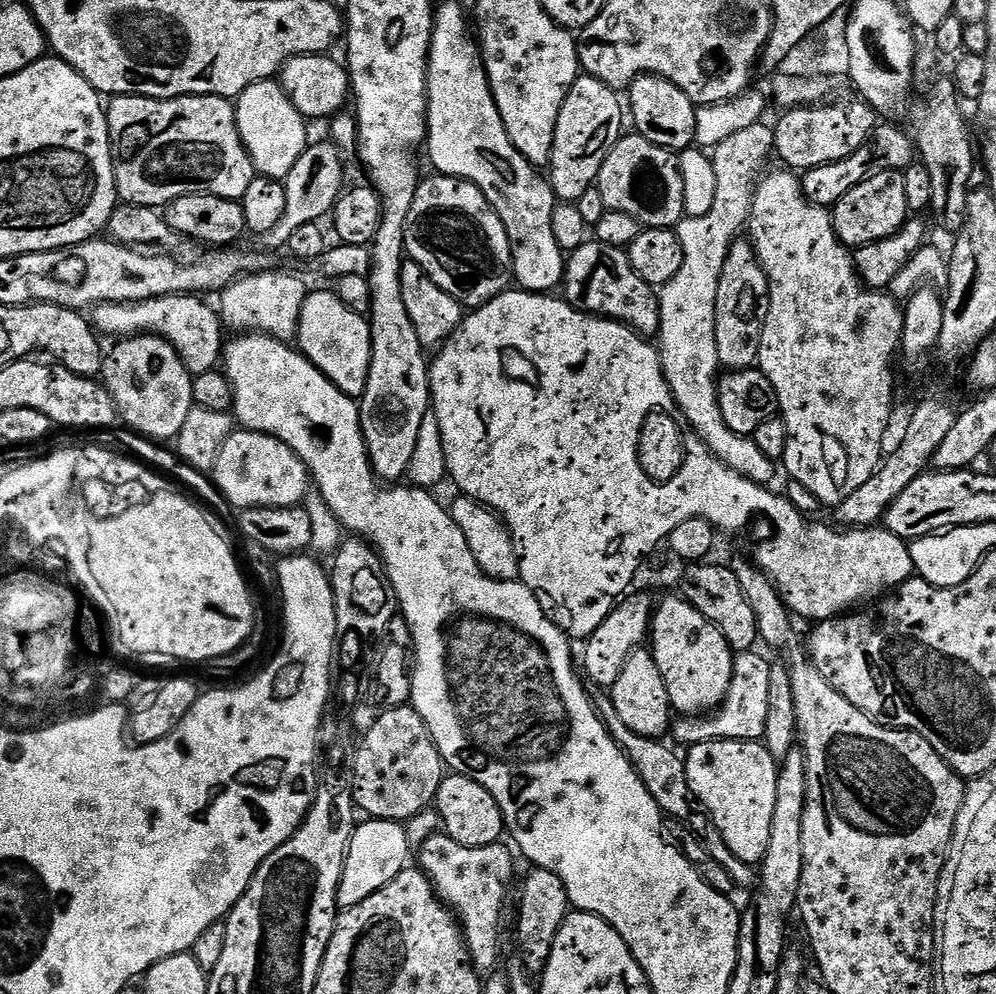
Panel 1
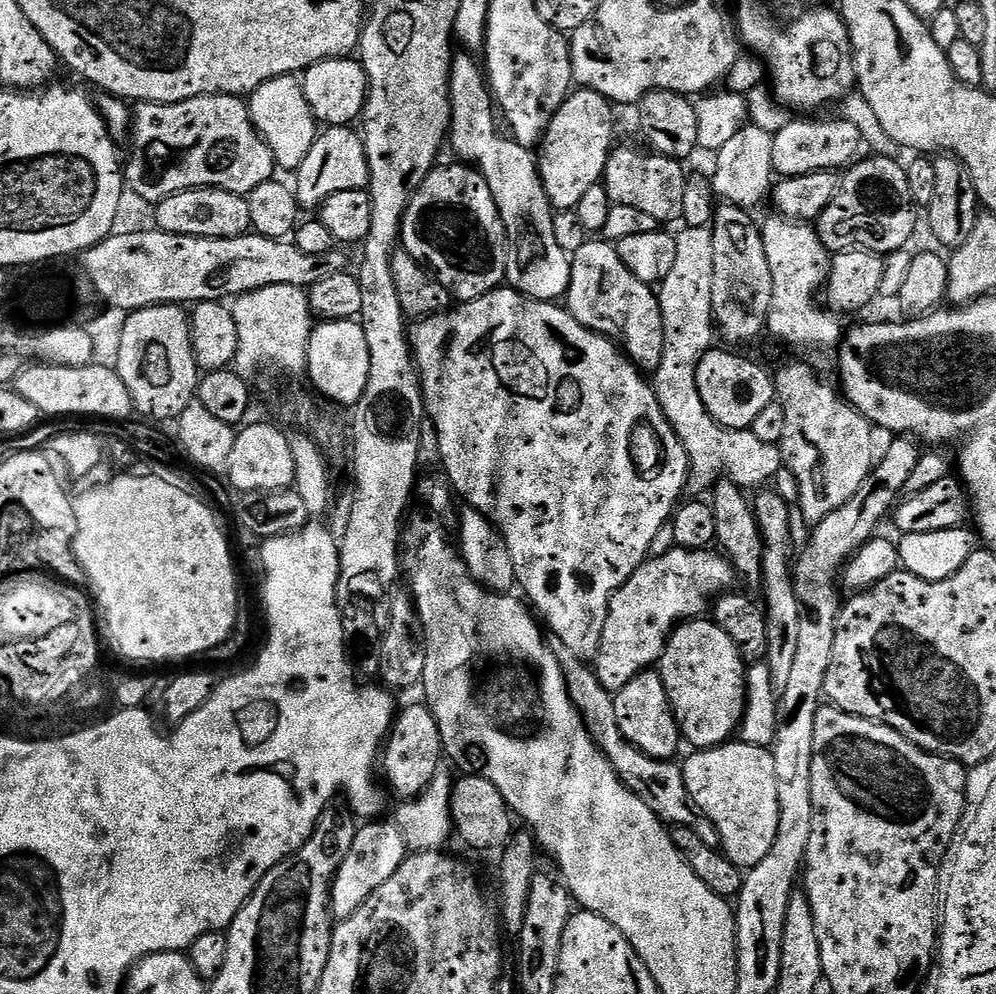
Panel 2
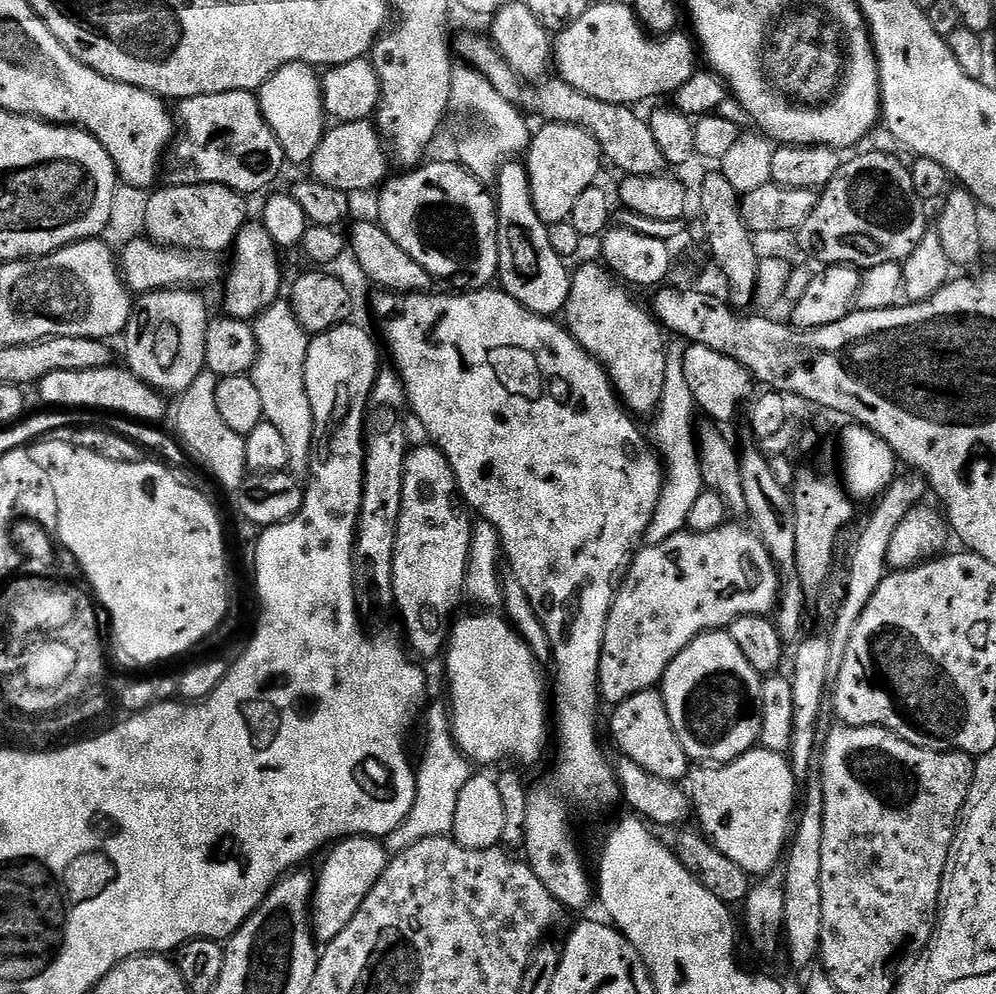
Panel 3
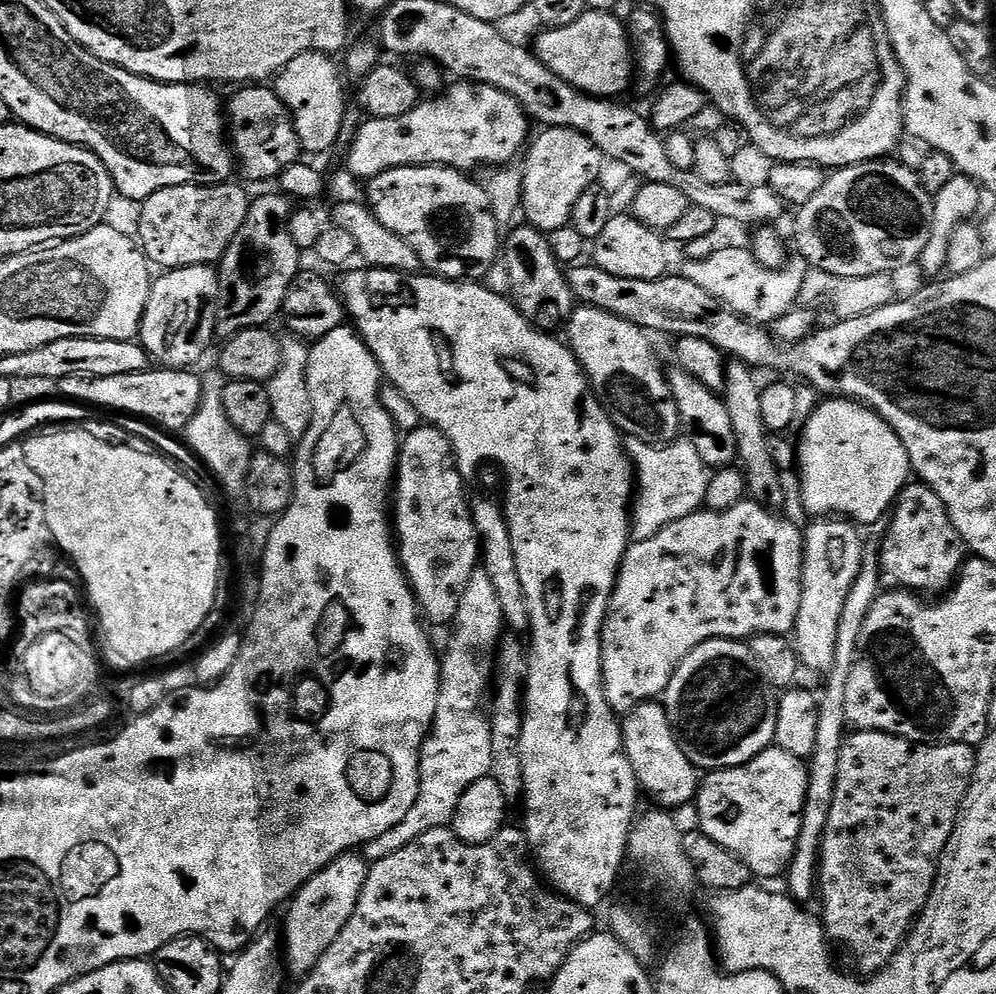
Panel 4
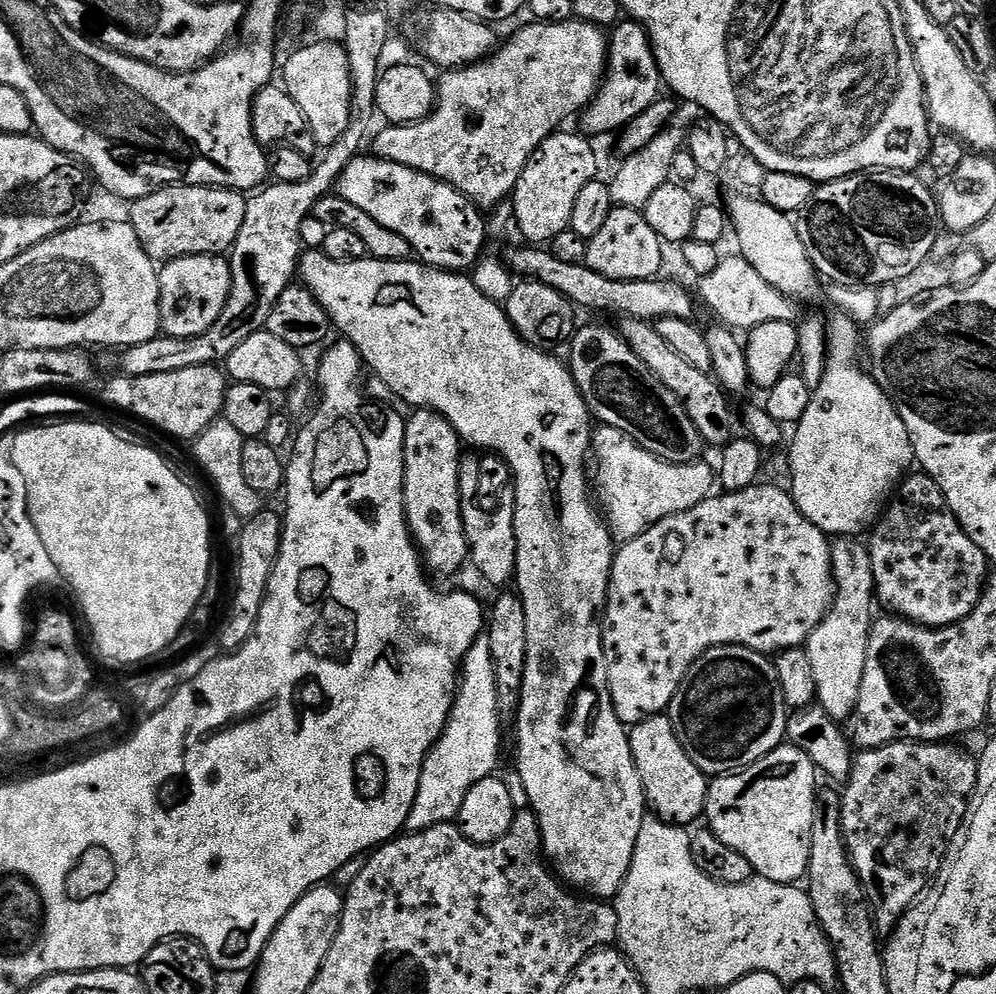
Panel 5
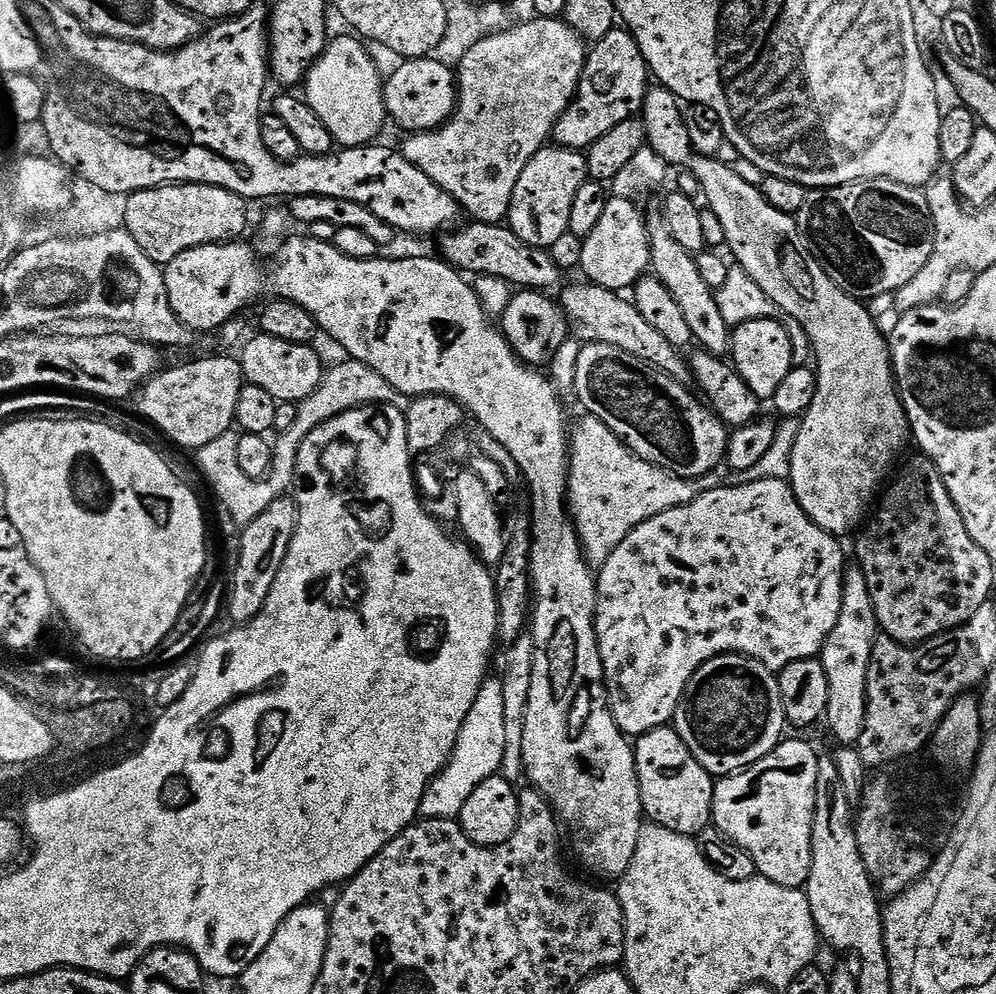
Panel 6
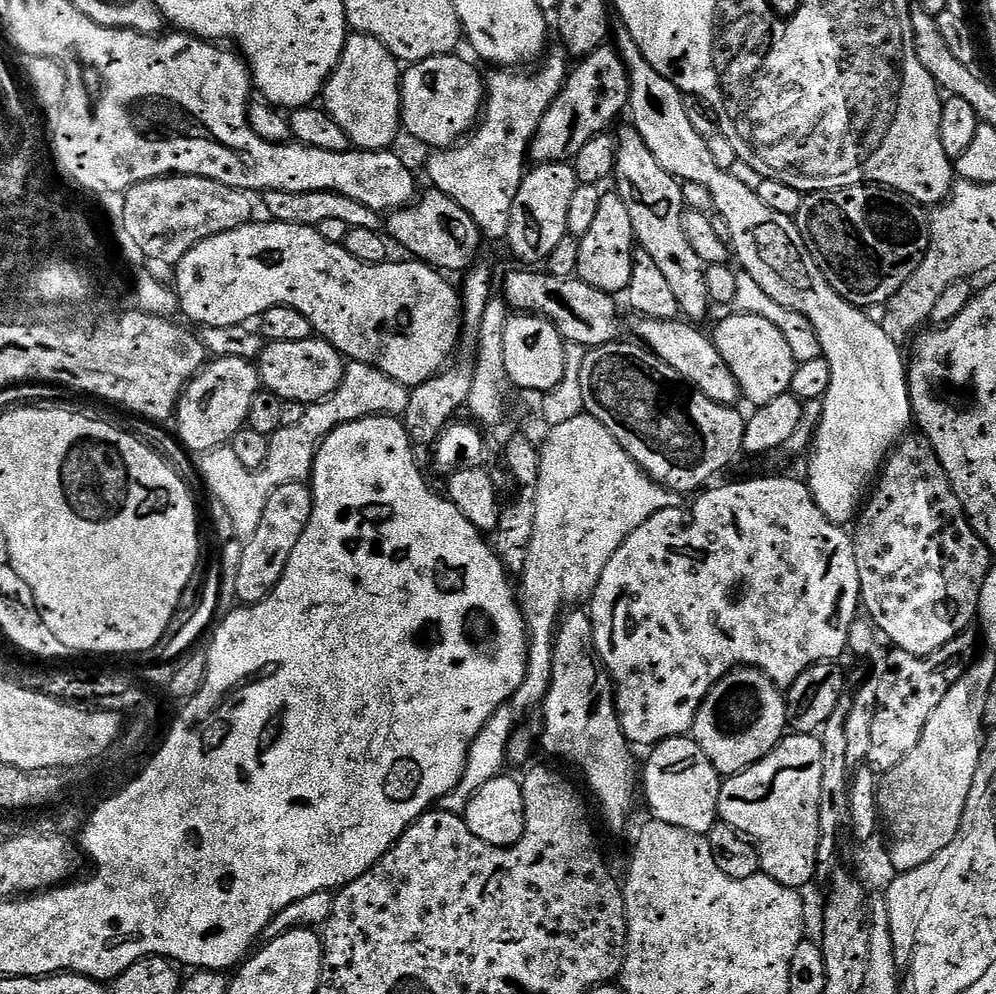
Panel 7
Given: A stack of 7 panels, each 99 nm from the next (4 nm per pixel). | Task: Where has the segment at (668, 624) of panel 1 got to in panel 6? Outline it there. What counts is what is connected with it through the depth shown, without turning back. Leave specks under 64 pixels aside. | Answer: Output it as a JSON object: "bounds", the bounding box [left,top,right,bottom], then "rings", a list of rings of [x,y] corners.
{"bounds":[674,652,785,778],"rings":[[[726,652],[723,656],[710,658],[710,662],[706,662],[690,678],[684,697],[676,707],[674,727],[682,742],[686,742],[690,754],[698,758],[698,762],[713,778],[730,776],[733,772],[742,772],[757,764],[785,739],[784,709],[780,707],[780,697],[773,687],[777,680],[777,673],[770,671],[765,664],[753,656],[740,656],[737,652]]]}

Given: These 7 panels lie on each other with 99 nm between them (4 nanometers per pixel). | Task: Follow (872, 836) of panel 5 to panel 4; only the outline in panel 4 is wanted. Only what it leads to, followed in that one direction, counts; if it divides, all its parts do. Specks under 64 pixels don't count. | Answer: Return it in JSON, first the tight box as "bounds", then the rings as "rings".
{"bounds":[818,731,977,974],"rings":[[[853,731],[851,735],[845,739],[842,746],[842,754],[838,758],[838,782],[834,790],[834,806],[830,806],[830,818],[828,819],[828,829],[824,831],[824,843],[820,846],[820,878],[818,881],[819,895],[824,895],[824,920],[822,916],[822,927],[824,935],[828,937],[833,945],[841,944],[848,951],[850,959],[856,963],[856,968],[860,972],[868,972],[867,974],[879,974],[883,968],[894,958],[894,954],[904,947],[909,932],[915,926],[920,913],[927,905],[927,900],[931,896],[932,888],[936,886],[936,873],[938,871],[938,861],[945,855],[948,843],[952,841],[952,833],[956,831],[956,825],[962,815],[964,800],[968,797],[968,788],[971,786],[972,775],[976,769],[977,749],[971,744],[913,744],[911,740],[904,740],[901,736],[891,736],[885,732],[857,732]]]}

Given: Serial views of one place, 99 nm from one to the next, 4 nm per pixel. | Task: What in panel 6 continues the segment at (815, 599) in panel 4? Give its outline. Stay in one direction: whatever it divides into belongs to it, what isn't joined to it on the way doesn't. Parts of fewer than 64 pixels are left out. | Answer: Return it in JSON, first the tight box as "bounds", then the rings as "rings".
{"bounds":[819,566,878,746],"rings":[[[859,566],[844,569],[842,586],[842,614],[838,614],[838,626],[830,630],[819,659],[826,670],[826,682],[830,686],[826,725],[840,746],[856,746],[866,722],[866,682],[870,670],[870,658],[878,635],[874,614],[874,602],[870,602],[870,590],[866,587],[866,574]]]}

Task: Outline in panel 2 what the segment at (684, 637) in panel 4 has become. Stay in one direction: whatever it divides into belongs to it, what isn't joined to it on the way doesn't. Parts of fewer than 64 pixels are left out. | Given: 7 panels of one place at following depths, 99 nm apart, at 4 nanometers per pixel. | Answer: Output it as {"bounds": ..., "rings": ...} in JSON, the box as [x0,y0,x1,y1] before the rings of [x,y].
{"bounds":[594,547,737,694],"rings":[[[674,547],[666,554],[645,560],[608,603],[600,651],[594,657],[598,682],[615,694],[639,672],[659,665],[669,636],[681,624],[703,617],[710,602],[733,591],[732,583],[737,580],[736,569],[728,557],[712,550]]]}

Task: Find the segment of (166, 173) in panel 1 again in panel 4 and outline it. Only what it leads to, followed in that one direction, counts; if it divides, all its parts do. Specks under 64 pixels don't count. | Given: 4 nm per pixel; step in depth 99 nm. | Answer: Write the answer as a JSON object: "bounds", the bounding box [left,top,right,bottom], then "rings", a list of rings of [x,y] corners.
{"bounds":[226,86,302,180],"rings":[[[244,86],[226,104],[226,120],[230,125],[230,147],[248,180],[272,180],[301,159],[302,149],[292,115],[280,101],[280,95],[268,86]]]}

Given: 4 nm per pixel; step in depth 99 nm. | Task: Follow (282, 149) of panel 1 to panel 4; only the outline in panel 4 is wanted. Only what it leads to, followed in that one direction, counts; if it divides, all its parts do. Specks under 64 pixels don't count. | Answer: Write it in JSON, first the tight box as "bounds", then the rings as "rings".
{"bounds":[274,52,344,152],"rings":[[[307,52],[298,54],[274,80],[274,90],[280,101],[288,108],[301,149],[308,152],[328,152],[341,139],[340,131],[344,125],[344,84],[340,81],[341,69],[331,55],[326,52]]]}

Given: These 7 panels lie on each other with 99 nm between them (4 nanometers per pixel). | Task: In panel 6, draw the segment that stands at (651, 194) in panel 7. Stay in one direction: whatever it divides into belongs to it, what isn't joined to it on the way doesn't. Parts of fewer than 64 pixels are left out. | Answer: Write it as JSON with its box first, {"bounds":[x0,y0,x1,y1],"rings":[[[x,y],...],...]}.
{"bounds":[648,211,732,357],"rings":[[[663,211],[648,212],[648,238],[650,240],[650,254],[652,255],[651,271],[657,280],[674,294],[674,302],[678,302],[678,307],[682,309],[682,315],[690,326],[690,334],[693,341],[703,351],[715,356],[727,357],[732,351],[732,328],[722,318],[722,313],[718,311],[716,293],[705,283],[696,265],[696,256],[691,252],[682,250],[678,242],[670,234],[670,230],[664,221]]]}

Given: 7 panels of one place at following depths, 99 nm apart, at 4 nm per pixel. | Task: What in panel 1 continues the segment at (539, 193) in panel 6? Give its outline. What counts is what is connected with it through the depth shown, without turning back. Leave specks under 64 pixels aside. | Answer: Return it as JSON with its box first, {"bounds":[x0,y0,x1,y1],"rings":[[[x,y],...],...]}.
{"bounds":[550,74,626,202],"rings":[[[587,74],[577,76],[574,86],[562,102],[558,126],[554,130],[550,183],[557,201],[575,202],[600,179],[600,171],[610,150],[625,131],[626,104],[621,93]]]}

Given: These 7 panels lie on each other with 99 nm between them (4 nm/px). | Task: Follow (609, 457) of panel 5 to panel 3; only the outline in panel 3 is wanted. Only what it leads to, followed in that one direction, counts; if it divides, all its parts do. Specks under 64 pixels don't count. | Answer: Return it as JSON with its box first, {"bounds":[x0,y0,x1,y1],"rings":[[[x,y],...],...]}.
{"bounds":[642,342,705,545],"rings":[[[676,342],[668,348],[668,361],[666,362],[666,378],[662,386],[662,398],[660,399],[660,407],[654,413],[654,421],[656,420],[656,444],[659,455],[662,457],[662,467],[664,469],[664,485],[660,491],[658,498],[658,506],[654,510],[654,514],[648,523],[648,529],[644,531],[642,540],[645,545],[657,544],[658,542],[666,542],[666,538],[670,538],[674,534],[685,531],[688,515],[690,514],[690,506],[694,506],[694,502],[698,502],[700,493],[705,491],[702,482],[702,470],[700,469],[700,449],[696,443],[697,429],[694,425],[697,423],[698,409],[694,398],[690,394],[690,386],[686,382],[686,374],[682,370],[682,362],[684,361],[685,345]]]}

